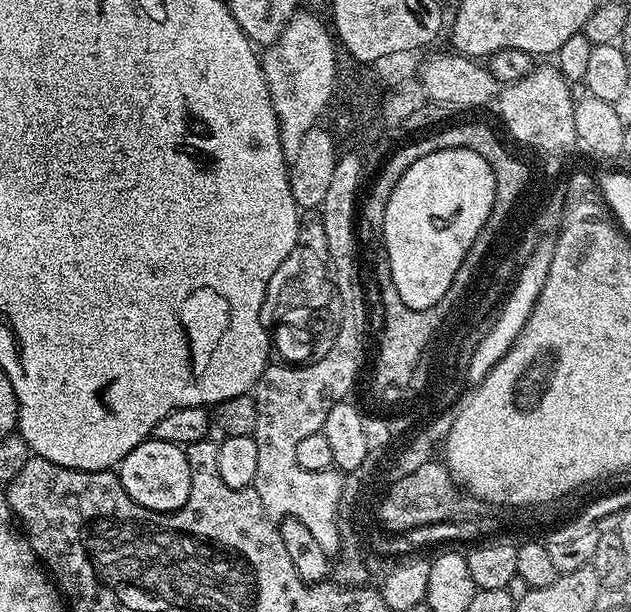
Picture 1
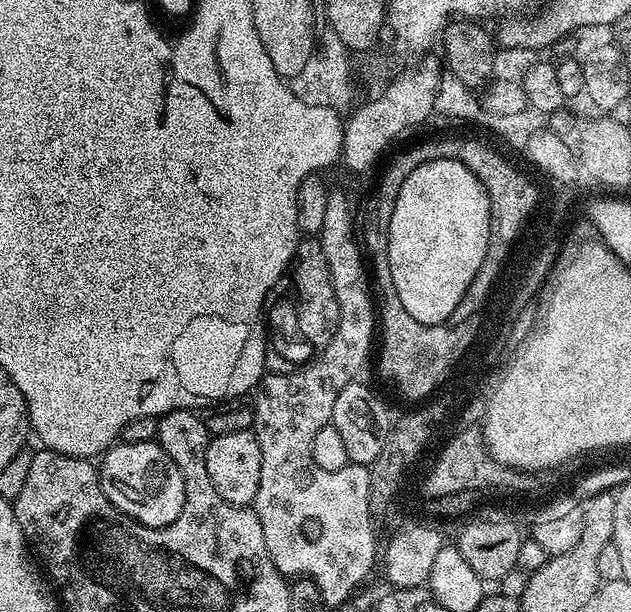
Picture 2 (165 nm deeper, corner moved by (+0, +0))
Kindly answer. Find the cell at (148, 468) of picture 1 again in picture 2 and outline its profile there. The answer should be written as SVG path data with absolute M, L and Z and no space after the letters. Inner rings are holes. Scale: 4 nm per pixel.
M156 440L133 444L117 442L103 453L100 462L100 488L104 491L103 499L115 506L118 511L125 512L132 520L137 520L148 528L165 528L167 524L174 522L174 518L178 518L178 514L182 514L184 505L182 474L178 466L174 466L170 454L166 454L166 450Z

